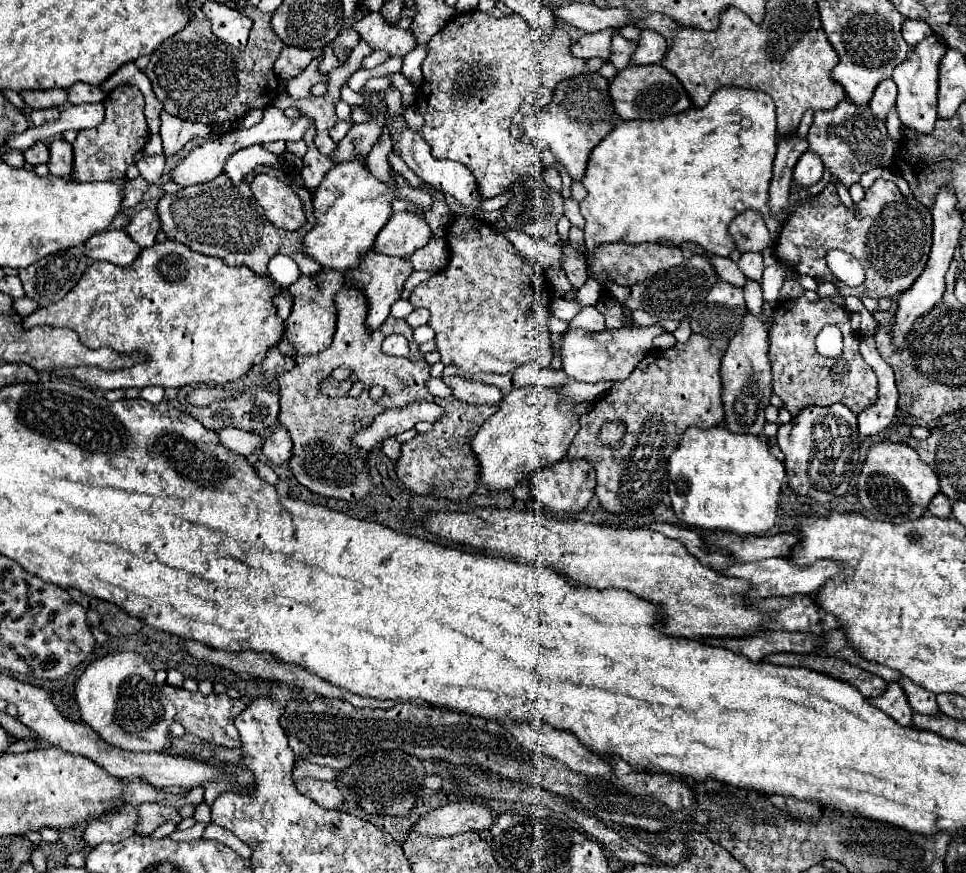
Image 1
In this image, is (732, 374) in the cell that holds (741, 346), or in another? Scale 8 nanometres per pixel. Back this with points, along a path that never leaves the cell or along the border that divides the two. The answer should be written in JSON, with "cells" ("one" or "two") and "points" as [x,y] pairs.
{"cells":"one","points":[[743,369]]}

